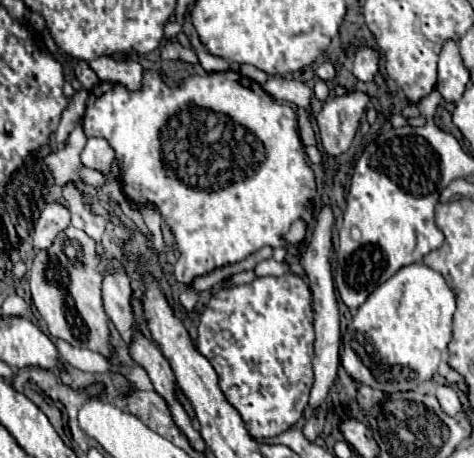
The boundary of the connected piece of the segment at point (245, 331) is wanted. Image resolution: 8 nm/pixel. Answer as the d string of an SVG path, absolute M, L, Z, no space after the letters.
M285 273L281 277L259 277L245 285L219 289L201 315L197 349L217 371L219 387L227 401L243 417L249 435L259 441L287 431L303 417L303 409L307 407L313 385L313 341L311 291L299 275Z

